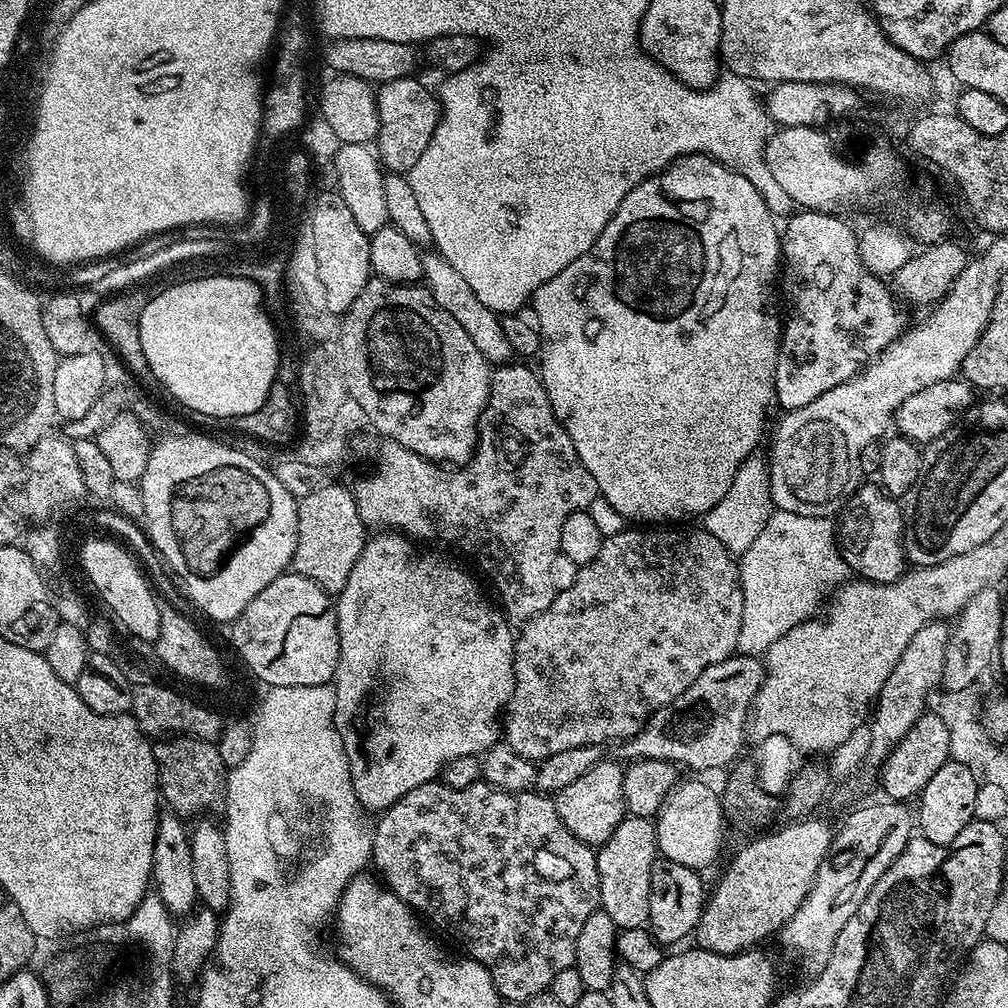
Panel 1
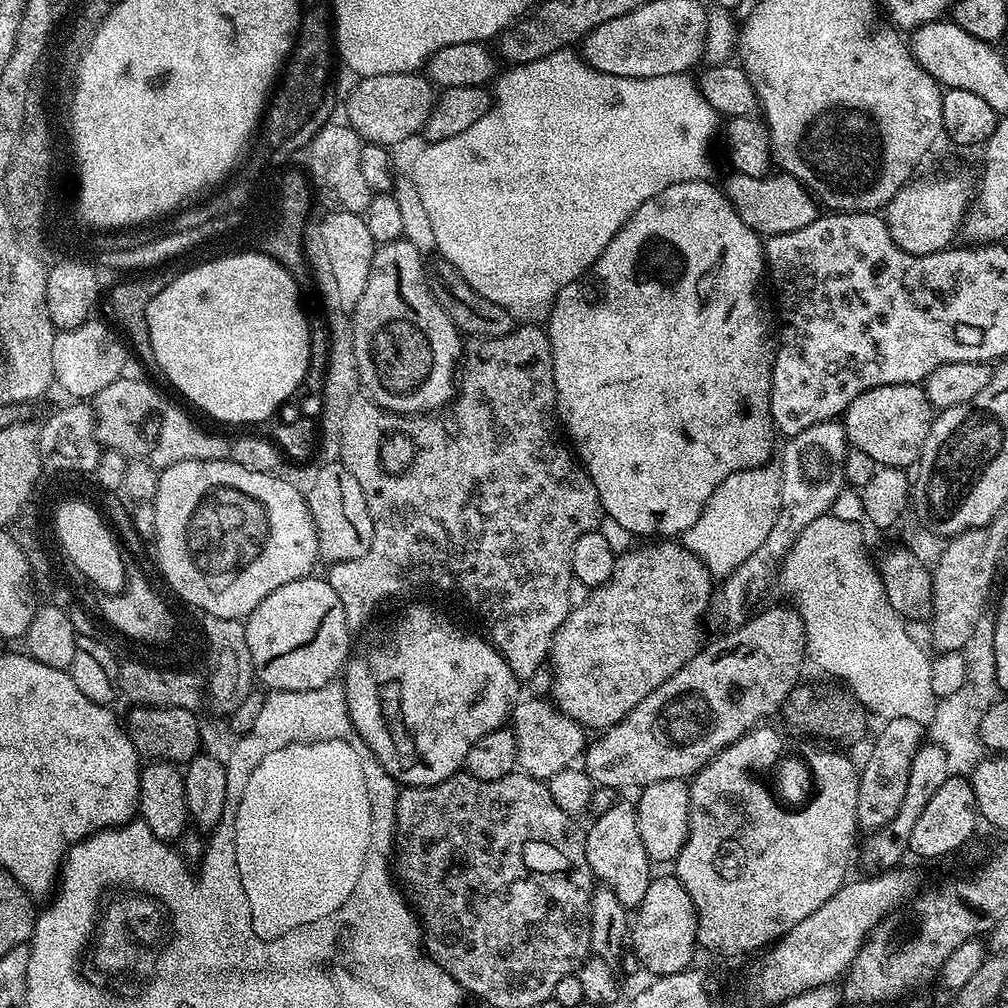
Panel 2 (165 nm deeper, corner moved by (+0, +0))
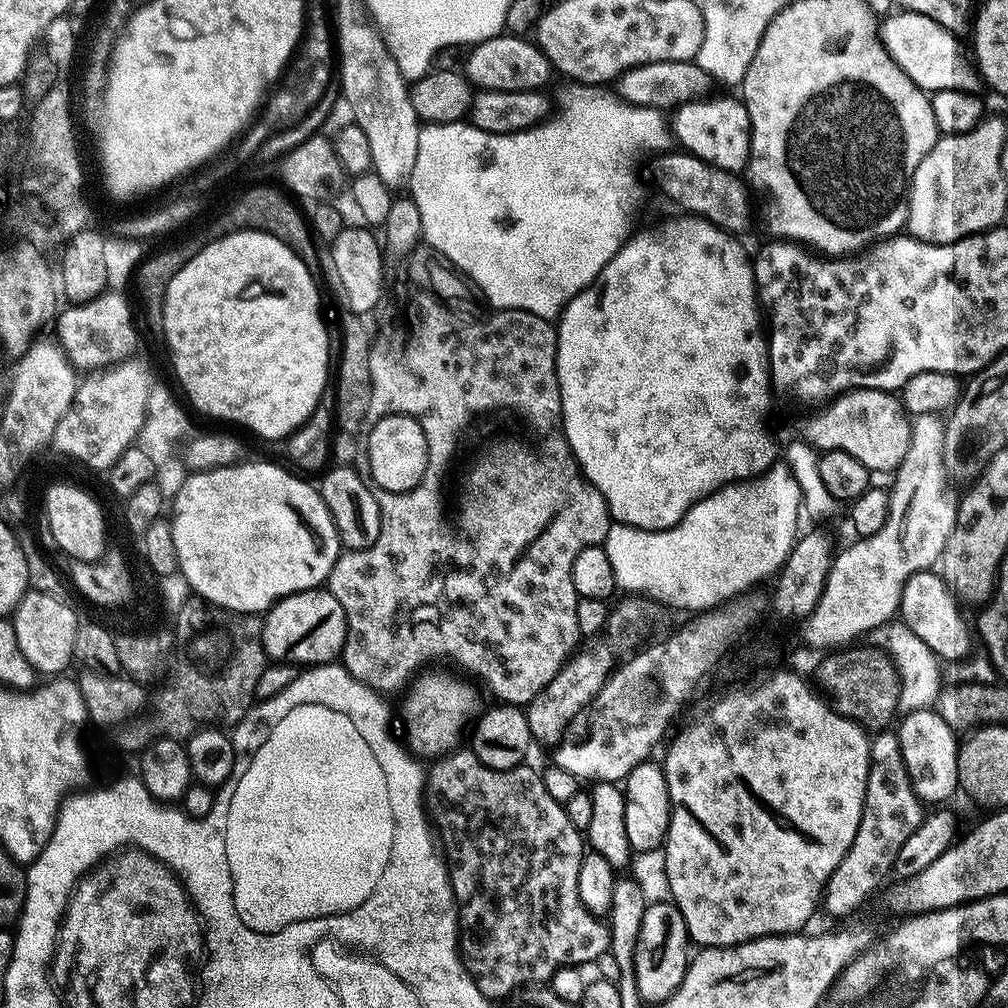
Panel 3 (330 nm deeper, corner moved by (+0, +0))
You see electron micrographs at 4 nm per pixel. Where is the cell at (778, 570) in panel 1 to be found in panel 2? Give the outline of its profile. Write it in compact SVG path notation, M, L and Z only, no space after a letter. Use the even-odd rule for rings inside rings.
M834 515L819 516L802 530L802 534L798 536L795 546L793 546L784 556L783 562L780 564L776 576L776 583L778 582L781 590L789 596L787 599L799 610L799 614L803 619L804 635L805 635L805 655L807 659L820 669L842 679L842 681L852 693L857 701L865 708L865 711L871 715L875 714L880 720L893 720L894 718L909 718L928 726L934 718L934 712L937 697L932 690L932 672L931 664L932 658L930 654L926 654L925 650L921 648L917 640L908 632L907 623L904 618L899 616L894 606L890 603L890 598L886 595L885 584L881 582L880 574L875 567L870 564L870 560L866 554L864 546L863 527L860 524L852 522L843 522L842 519Z

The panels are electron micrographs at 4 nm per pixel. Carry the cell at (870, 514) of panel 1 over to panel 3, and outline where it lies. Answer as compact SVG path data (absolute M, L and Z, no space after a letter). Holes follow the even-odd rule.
M929 570L914 574L906 582L902 590L898 616L903 625L916 634L941 661L960 659L963 661L973 651L971 648L974 632L969 621L968 624L964 621L959 606L961 607L957 597L944 583L943 576Z

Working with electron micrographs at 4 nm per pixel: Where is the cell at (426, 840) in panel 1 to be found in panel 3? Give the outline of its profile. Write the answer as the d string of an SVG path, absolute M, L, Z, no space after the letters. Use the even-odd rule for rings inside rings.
M453 750L446 756L439 757L433 768L426 772L426 800L430 805L430 816L442 845L442 855L448 866L448 876L452 879L452 889L456 895L458 915L460 917L460 943L458 945L464 968L474 978L478 990L496 1002L499 996L511 997L512 993L525 986L540 986L551 981L554 973L560 968L573 966L588 966L595 962L600 955L607 953L611 946L609 925L597 913L586 910L582 898L578 898L578 866L586 851L586 840L580 831L566 818L564 805L554 802L546 791L546 782L539 771L521 766L510 770L494 770L486 766L472 753L471 750Z

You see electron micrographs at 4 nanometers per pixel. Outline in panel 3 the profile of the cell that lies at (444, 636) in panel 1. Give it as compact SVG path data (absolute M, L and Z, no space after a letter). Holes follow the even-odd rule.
M432 676L420 682L418 680L404 698L404 728L408 731L406 744L413 753L422 758L439 758L453 751L459 745L456 743L459 742L464 727L466 732L470 721L478 712L475 692L464 684L455 684L446 676Z

